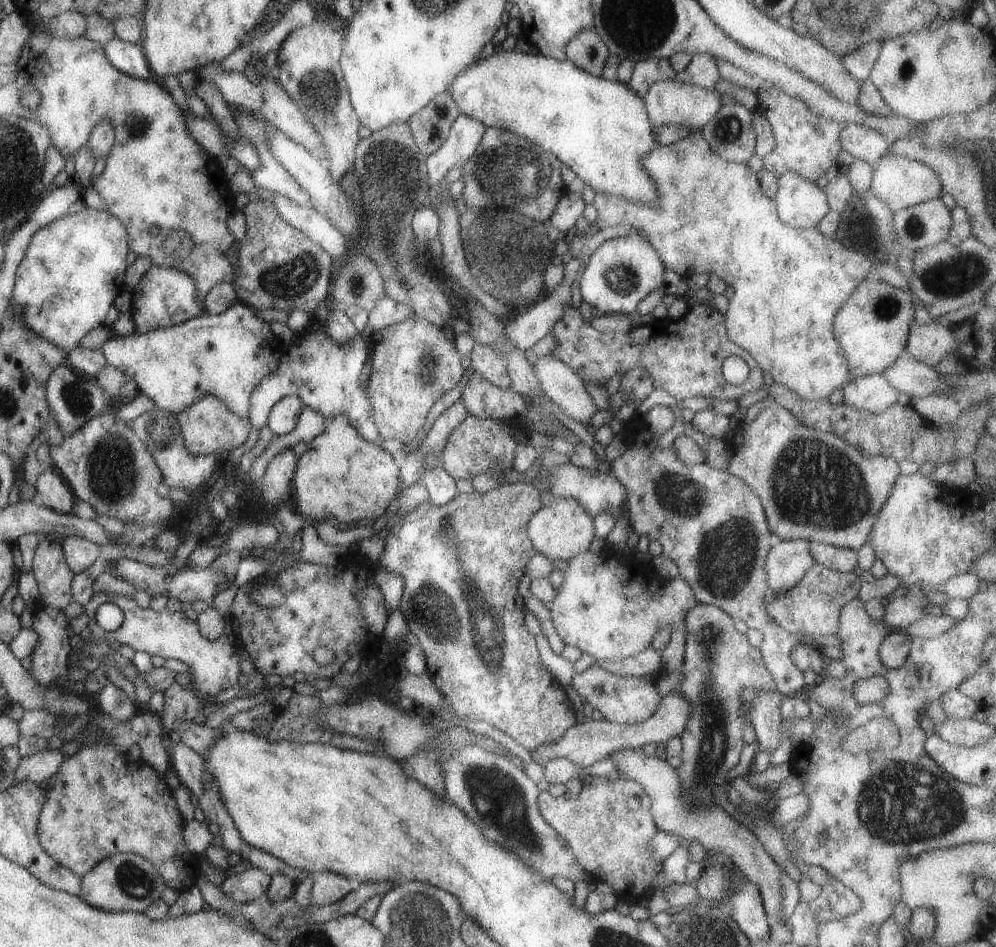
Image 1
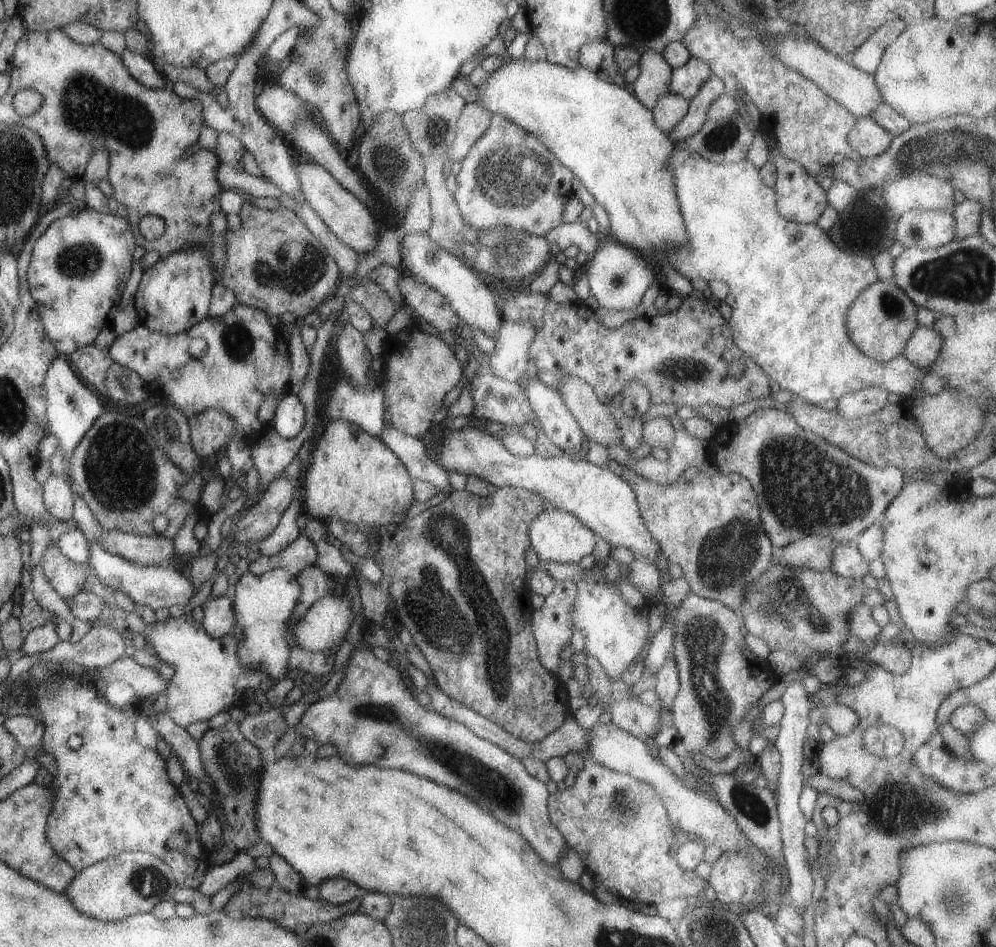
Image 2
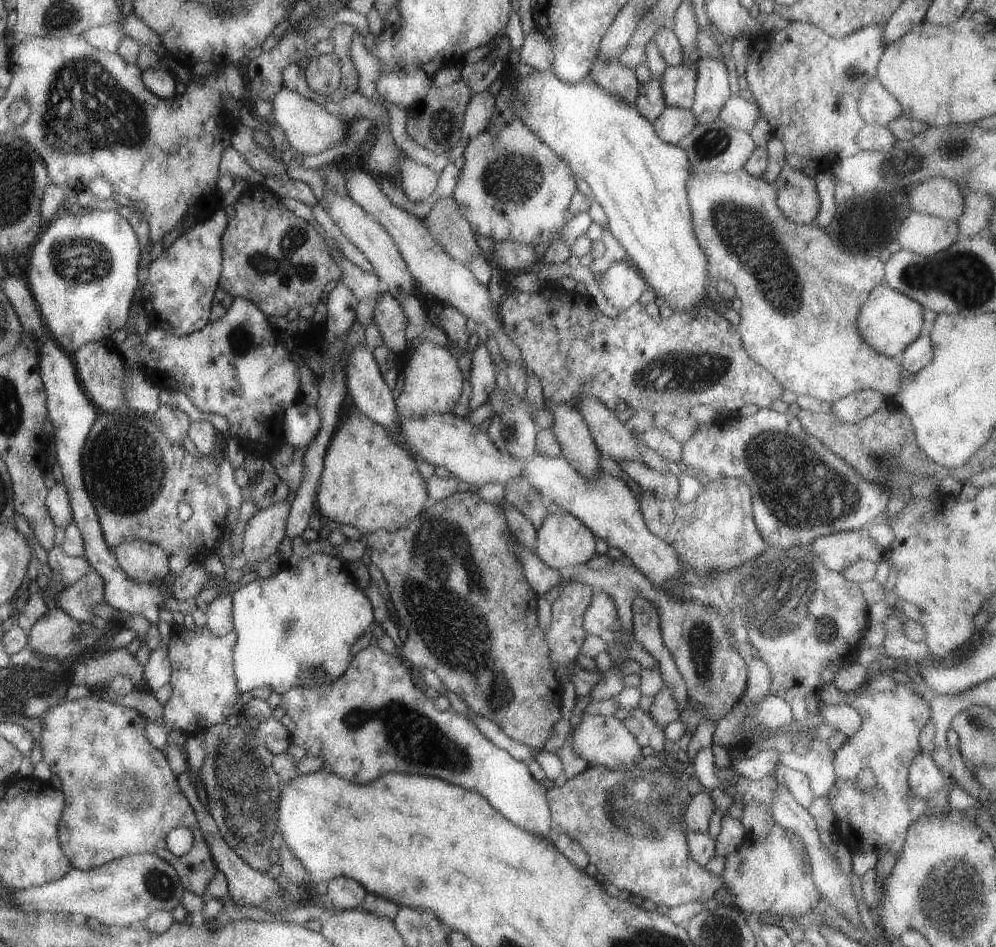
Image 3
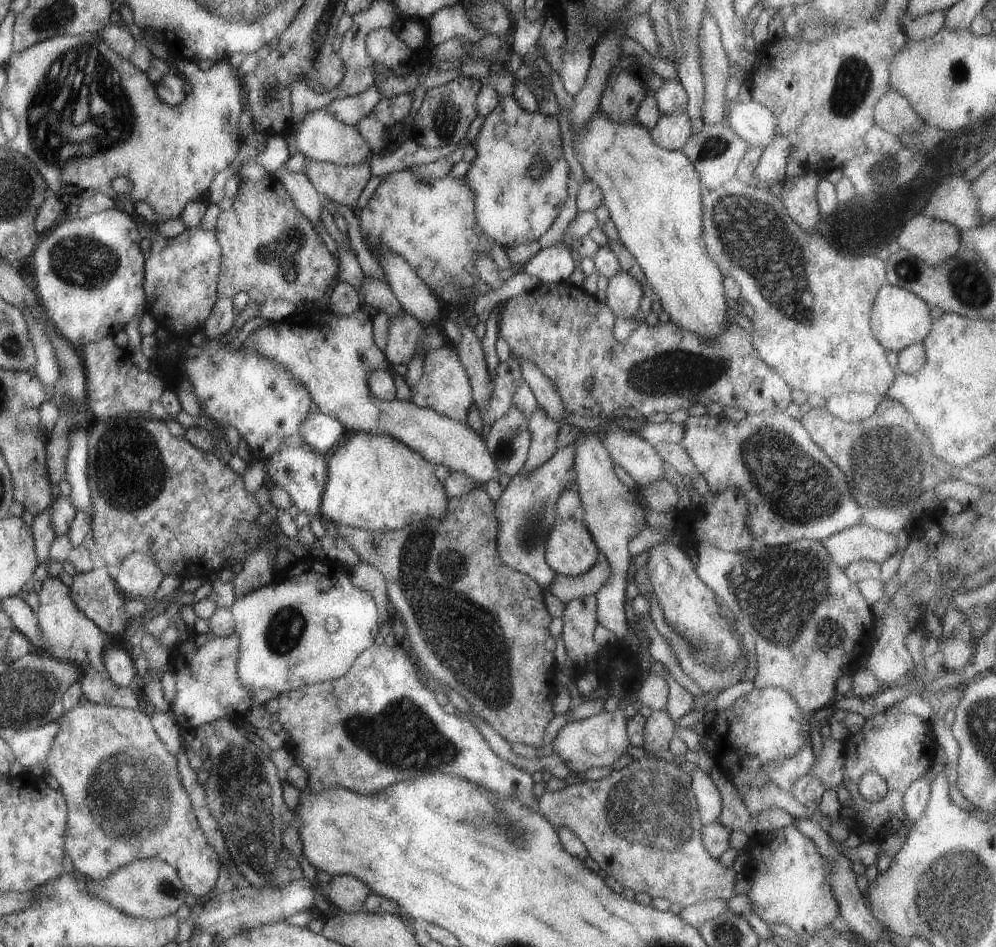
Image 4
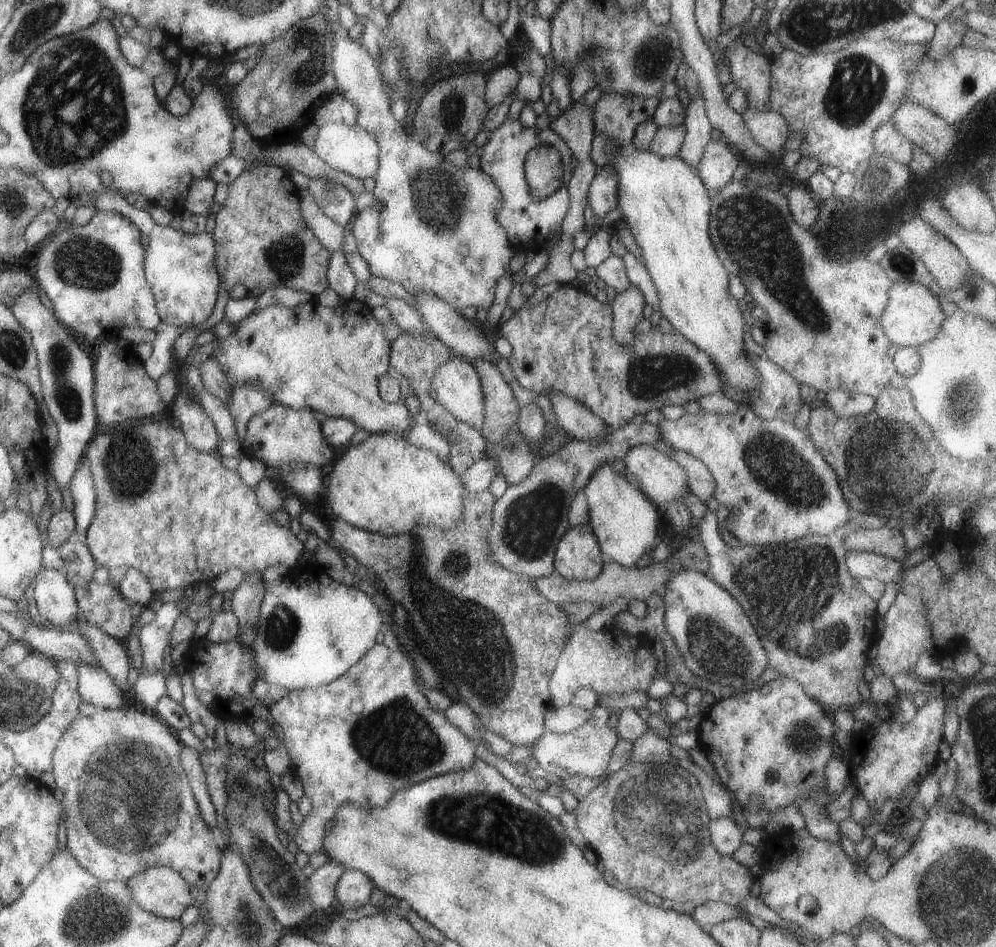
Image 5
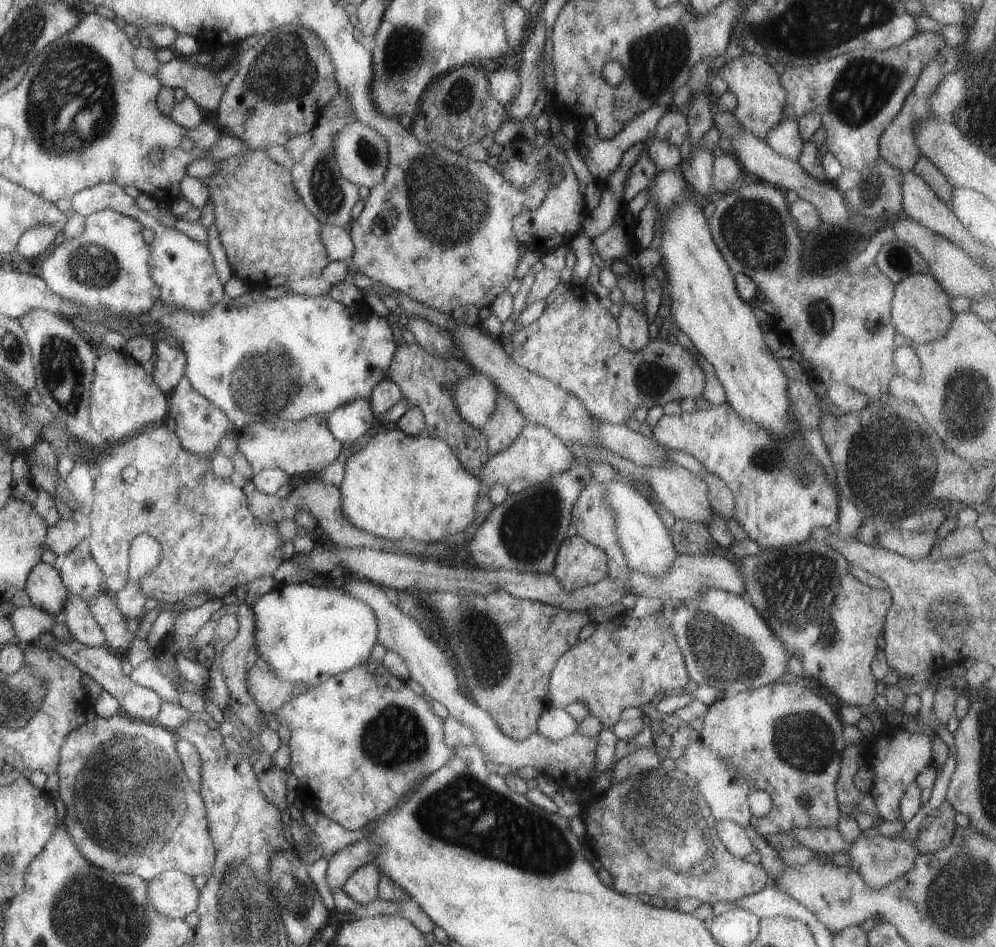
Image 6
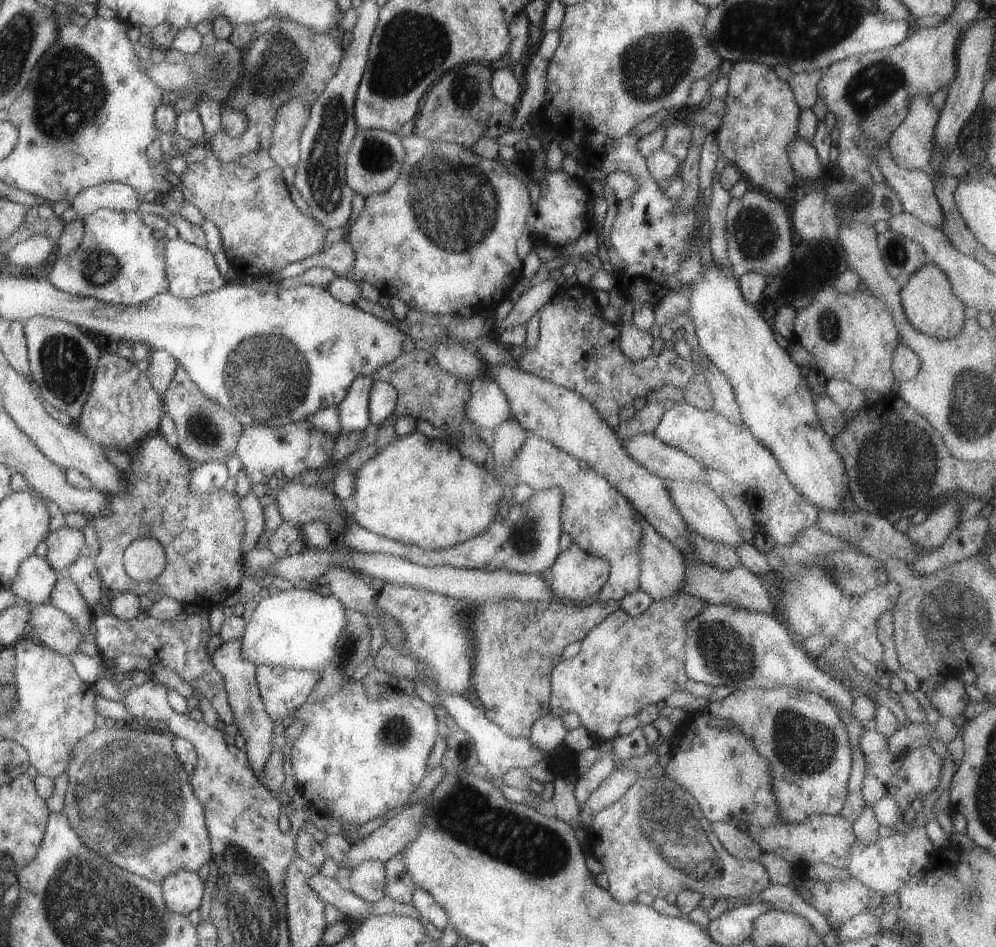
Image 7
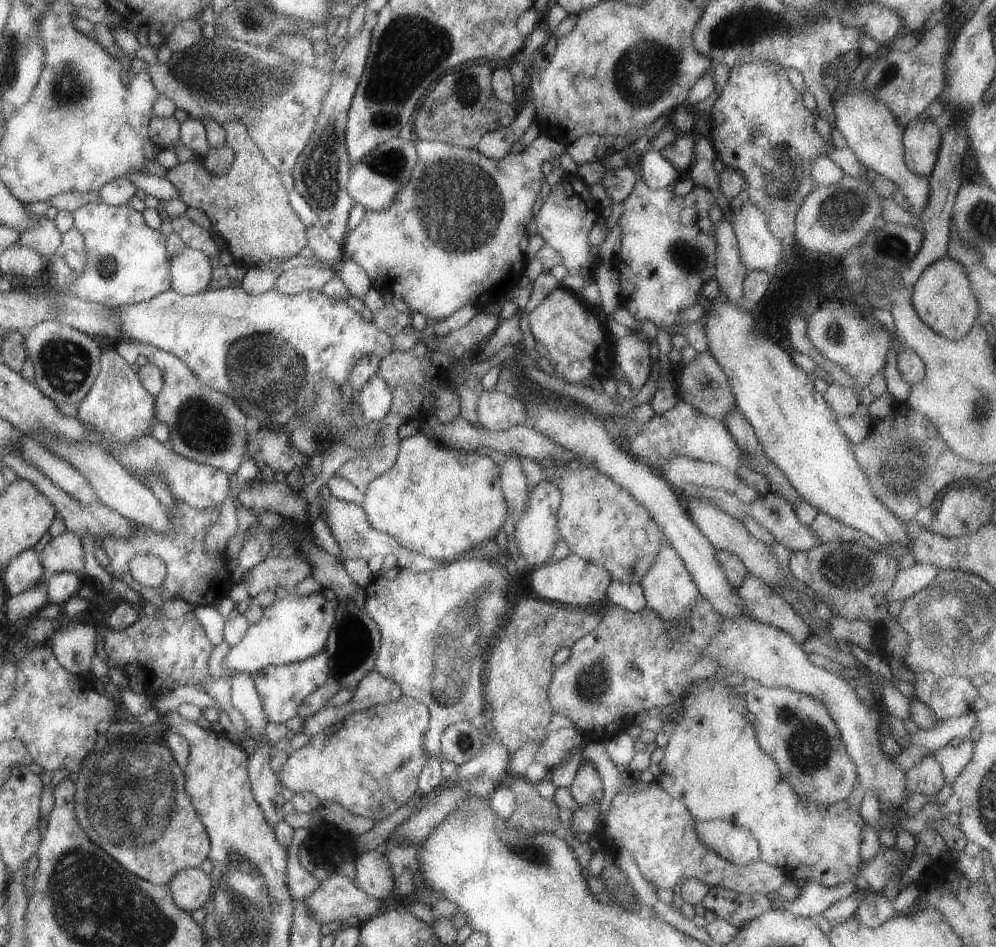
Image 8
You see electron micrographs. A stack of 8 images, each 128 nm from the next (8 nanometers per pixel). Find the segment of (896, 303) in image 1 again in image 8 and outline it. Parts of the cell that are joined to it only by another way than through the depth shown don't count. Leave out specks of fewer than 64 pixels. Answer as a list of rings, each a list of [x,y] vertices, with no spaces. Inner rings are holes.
[[[947,256],[939,257],[929,264],[921,272],[921,276],[917,278],[911,290],[910,302],[919,320],[925,326],[929,326],[929,330],[933,330],[935,334],[947,340],[956,341],[963,338],[978,320],[979,306],[977,306],[977,298],[973,296],[973,290],[969,290],[965,267]]]

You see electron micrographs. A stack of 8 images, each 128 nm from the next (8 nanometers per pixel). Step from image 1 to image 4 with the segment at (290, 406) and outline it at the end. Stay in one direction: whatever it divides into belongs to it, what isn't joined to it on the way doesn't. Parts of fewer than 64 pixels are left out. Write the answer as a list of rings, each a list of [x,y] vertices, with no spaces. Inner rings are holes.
[[[320,412],[307,413],[307,418],[297,426],[301,442],[305,442],[312,451],[322,455],[327,455],[346,431],[338,420]]]

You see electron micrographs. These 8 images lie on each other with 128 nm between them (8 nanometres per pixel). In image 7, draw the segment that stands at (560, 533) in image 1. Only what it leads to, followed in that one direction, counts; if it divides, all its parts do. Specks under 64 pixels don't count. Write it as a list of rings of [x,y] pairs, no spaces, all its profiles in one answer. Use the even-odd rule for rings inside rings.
[[[570,544],[565,550],[559,551],[553,564],[549,566],[546,579],[551,592],[565,602],[584,604],[599,592],[608,577],[608,564],[602,558],[587,554],[579,546]]]

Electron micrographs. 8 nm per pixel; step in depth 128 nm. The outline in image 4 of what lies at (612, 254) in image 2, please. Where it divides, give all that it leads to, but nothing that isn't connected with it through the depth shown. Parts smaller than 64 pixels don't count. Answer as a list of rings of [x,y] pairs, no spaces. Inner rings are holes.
[[[621,270],[615,276],[608,277],[604,303],[615,317],[629,318],[639,314],[642,295],[640,283]]]

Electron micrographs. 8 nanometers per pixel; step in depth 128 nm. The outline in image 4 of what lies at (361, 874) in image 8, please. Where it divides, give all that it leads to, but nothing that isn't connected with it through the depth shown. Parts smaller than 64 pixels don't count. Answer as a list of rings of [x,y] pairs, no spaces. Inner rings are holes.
[[[349,875],[331,877],[323,891],[328,904],[333,904],[344,913],[359,911],[369,893],[365,883]]]

